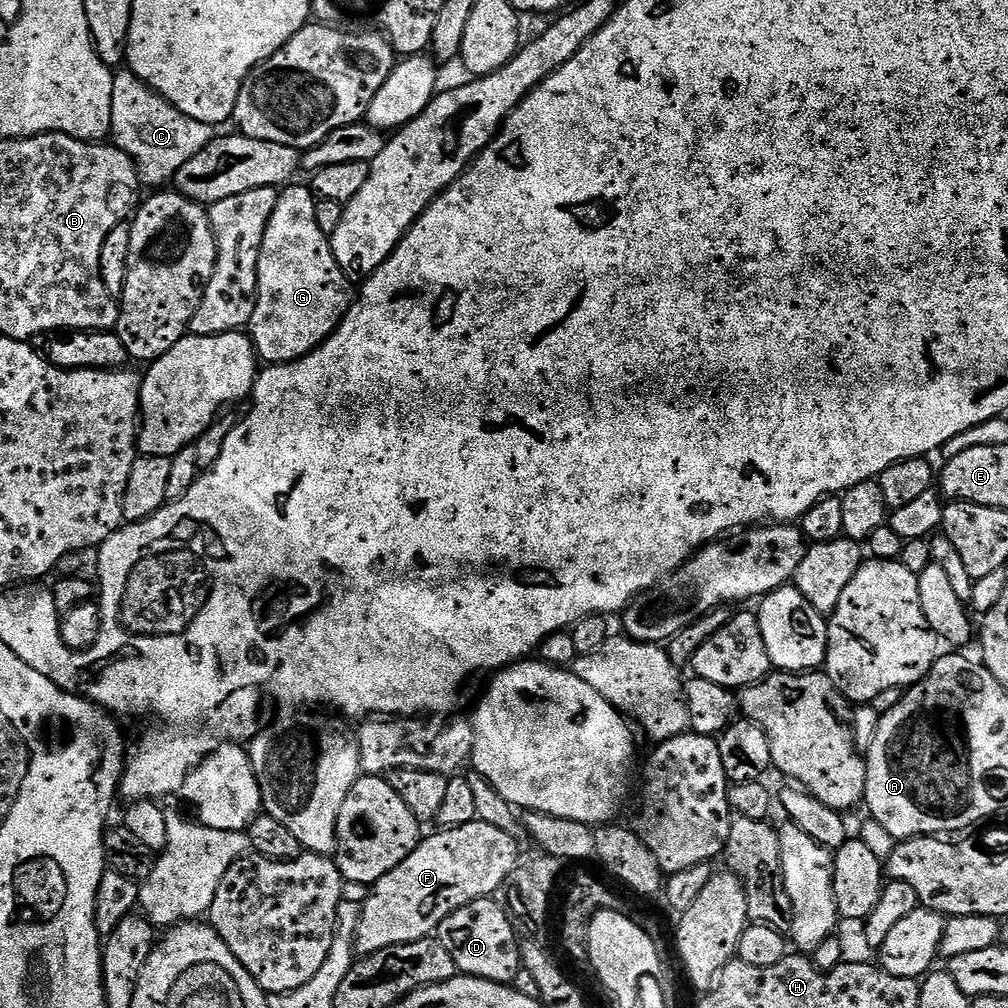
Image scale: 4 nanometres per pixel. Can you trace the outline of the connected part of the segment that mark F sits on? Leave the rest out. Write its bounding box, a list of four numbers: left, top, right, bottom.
[356,819,518,957]

